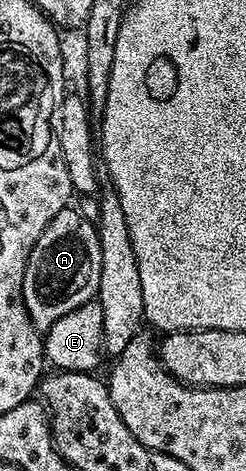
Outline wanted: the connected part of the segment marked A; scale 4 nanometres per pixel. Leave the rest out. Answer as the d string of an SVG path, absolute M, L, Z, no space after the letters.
M68 208L57 212L57 216L53 216L49 228L45 228L45 232L41 232L41 240L37 240L37 244L25 264L23 299L32 324L41 332L47 331L53 324L57 324L57 320L61 320L61 316L65 316L65 312L73 312L73 308L92 301L98 295L100 280L101 244L97 226L90 223L89 220L85 220L85 217L79 214L78 209Z

